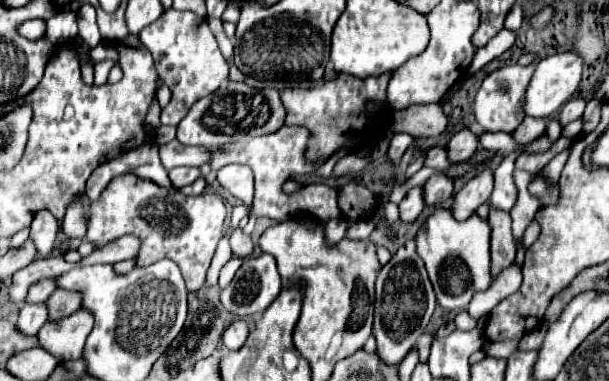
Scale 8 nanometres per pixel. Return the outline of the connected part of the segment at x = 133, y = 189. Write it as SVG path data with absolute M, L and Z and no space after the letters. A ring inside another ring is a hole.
M122 174L112 178L96 202L90 202L86 240L102 248L124 234L134 234L142 238L138 266L146 266L162 258L174 260L182 270L186 288L194 292L206 282L206 272L210 268L218 240L222 238L224 218L226 206L220 194L184 196L178 190L156 186L154 182L136 178L134 174Z

